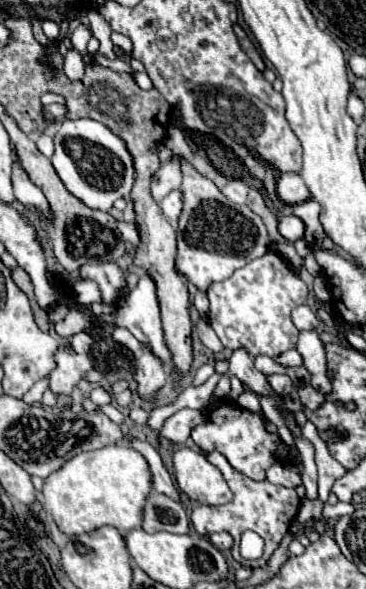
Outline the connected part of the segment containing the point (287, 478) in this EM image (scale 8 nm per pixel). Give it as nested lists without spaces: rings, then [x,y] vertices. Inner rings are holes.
[[[274,464],[268,472],[266,472],[266,478],[278,486],[290,486],[290,488],[296,488],[302,484],[302,478],[300,474],[296,474],[294,470],[282,466],[282,464]]]

